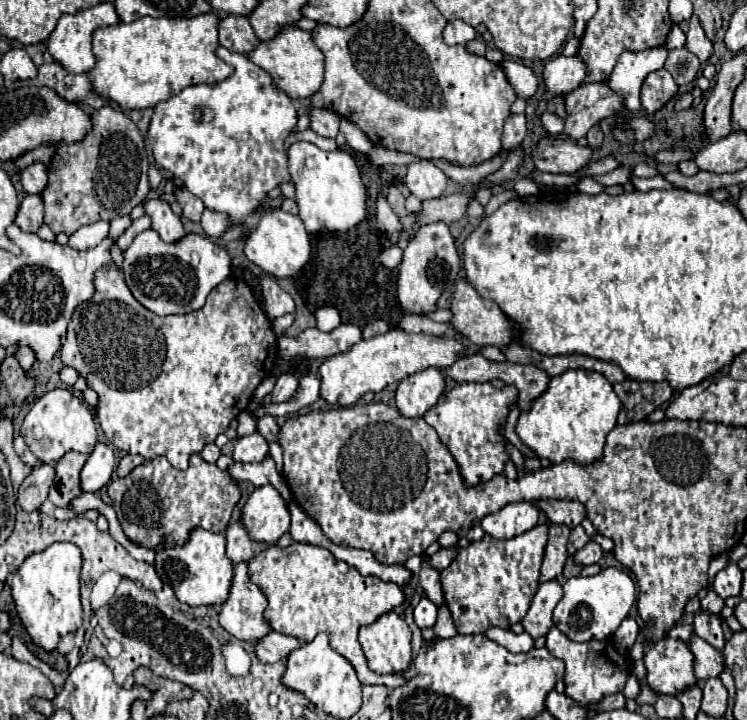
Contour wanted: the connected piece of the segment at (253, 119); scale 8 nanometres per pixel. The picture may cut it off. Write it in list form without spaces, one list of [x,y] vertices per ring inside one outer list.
[[[219,46],[215,54],[233,66],[235,72],[215,84],[187,86],[169,100],[159,102],[155,106],[147,136],[153,142],[153,156],[157,166],[181,178],[185,188],[203,200],[205,208],[229,214],[231,224],[245,224],[245,234],[249,234],[261,216],[261,212],[255,212],[255,208],[265,200],[267,192],[277,188],[281,182],[291,182],[283,140],[291,134],[297,122],[297,114],[291,98],[279,90],[271,82],[271,76],[253,64],[245,54],[227,50],[223,46]]]

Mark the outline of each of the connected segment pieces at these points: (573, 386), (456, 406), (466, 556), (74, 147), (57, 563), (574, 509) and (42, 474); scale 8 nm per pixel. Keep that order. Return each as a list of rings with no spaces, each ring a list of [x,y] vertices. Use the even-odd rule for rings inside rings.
[[[583,368],[567,370],[565,374],[549,378],[545,392],[531,402],[529,412],[519,414],[515,432],[537,458],[547,458],[553,464],[565,460],[591,464],[603,456],[605,438],[617,426],[619,408],[621,402],[603,374]]]
[[[463,382],[457,384],[451,392],[443,394],[439,404],[423,416],[425,422],[435,428],[441,442],[449,448],[449,452],[457,460],[467,486],[475,486],[477,482],[487,482],[495,474],[503,472],[503,466],[509,460],[503,442],[503,426],[507,420],[509,406],[515,400],[517,400],[515,386],[505,386],[497,390],[489,382],[485,384]]]
[[[539,524],[511,540],[497,540],[485,534],[467,548],[457,548],[455,560],[439,574],[443,596],[459,634],[485,634],[493,626],[509,630],[511,624],[521,622],[539,588],[545,542],[547,526]]]
[[[103,106],[93,114],[93,130],[81,142],[57,146],[57,152],[49,164],[49,184],[41,194],[45,202],[45,224],[55,234],[65,232],[67,236],[71,236],[81,226],[93,224],[97,220],[113,220],[117,216],[127,216],[137,204],[143,204],[147,198],[147,168],[149,158],[137,124],[123,112],[113,110],[111,106]]]
[[[55,542],[43,552],[31,554],[13,574],[11,588],[19,618],[25,630],[29,632],[31,640],[47,652],[57,648],[61,636],[77,632],[81,626],[83,610],[79,600],[79,572],[81,550],[71,542]]]
[[[541,500],[539,508],[549,516],[555,524],[567,524],[575,528],[585,520],[585,506],[573,500]]]
[[[39,464],[31,470],[31,474],[23,480],[19,488],[19,504],[23,506],[23,510],[33,512],[47,500],[47,492],[53,484],[53,478],[55,468],[51,464]]]

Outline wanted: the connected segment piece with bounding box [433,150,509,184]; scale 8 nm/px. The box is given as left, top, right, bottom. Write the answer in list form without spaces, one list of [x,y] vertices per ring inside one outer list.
[[[503,150],[501,156],[495,156],[493,160],[487,160],[487,162],[483,162],[483,164],[479,164],[479,166],[469,166],[469,168],[453,166],[453,164],[441,162],[441,160],[433,162],[433,164],[439,166],[451,180],[455,180],[455,182],[459,182],[459,184],[479,184],[481,180],[485,180],[489,174],[497,172],[497,170],[503,166],[507,152],[509,152],[509,150]]]

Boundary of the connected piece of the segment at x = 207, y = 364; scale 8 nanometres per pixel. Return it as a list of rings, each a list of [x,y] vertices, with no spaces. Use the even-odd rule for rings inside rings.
[[[113,262],[109,266],[105,266],[105,270],[97,270],[97,278],[93,280],[93,284],[95,284],[93,298],[89,302],[83,302],[81,306],[77,306],[77,310],[73,312],[73,322],[69,322],[65,342],[61,346],[63,364],[75,368],[87,380],[87,386],[99,394],[97,418],[99,418],[101,430],[105,432],[107,440],[117,450],[123,450],[127,454],[141,454],[147,460],[165,456],[171,462],[171,466],[175,466],[179,470],[187,470],[189,458],[193,454],[199,454],[207,442],[215,442],[215,438],[229,428],[229,422],[233,418],[237,418],[247,408],[247,404],[253,396],[253,390],[259,386],[259,382],[271,374],[271,366],[273,366],[273,360],[277,354],[277,336],[271,330],[271,322],[269,322],[267,314],[263,312],[259,302],[253,298],[249,286],[231,276],[211,290],[211,294],[201,310],[195,310],[193,314],[169,314],[169,316],[157,316],[151,310],[147,310],[145,306],[141,306],[129,292],[129,288],[123,280],[123,274],[119,272],[119,268]]]

